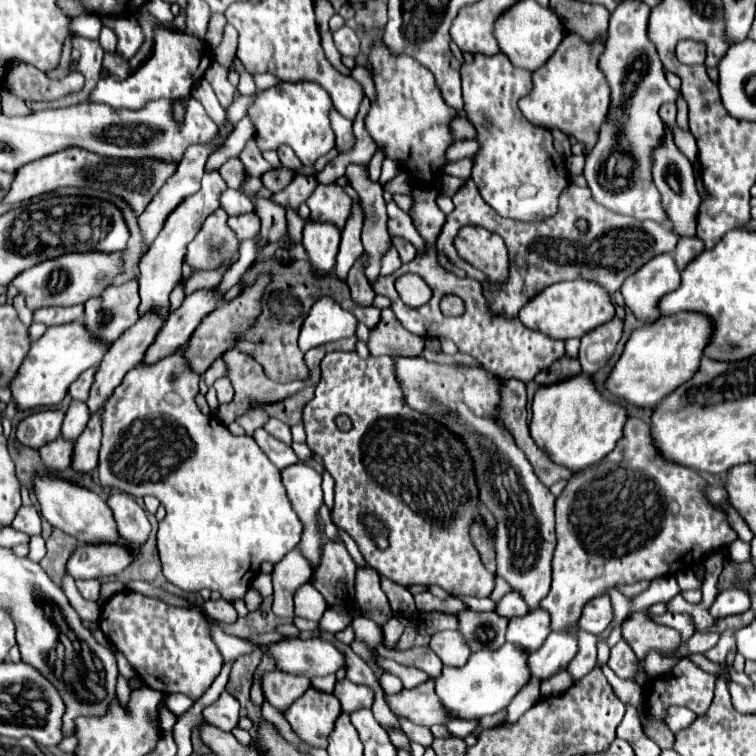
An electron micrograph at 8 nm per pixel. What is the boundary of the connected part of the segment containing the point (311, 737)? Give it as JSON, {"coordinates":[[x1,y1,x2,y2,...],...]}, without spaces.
{"coordinates":[[310,688,300,700,292,702,288,710,284,710,284,718,304,744,326,748,340,712,340,702,332,694]]}

